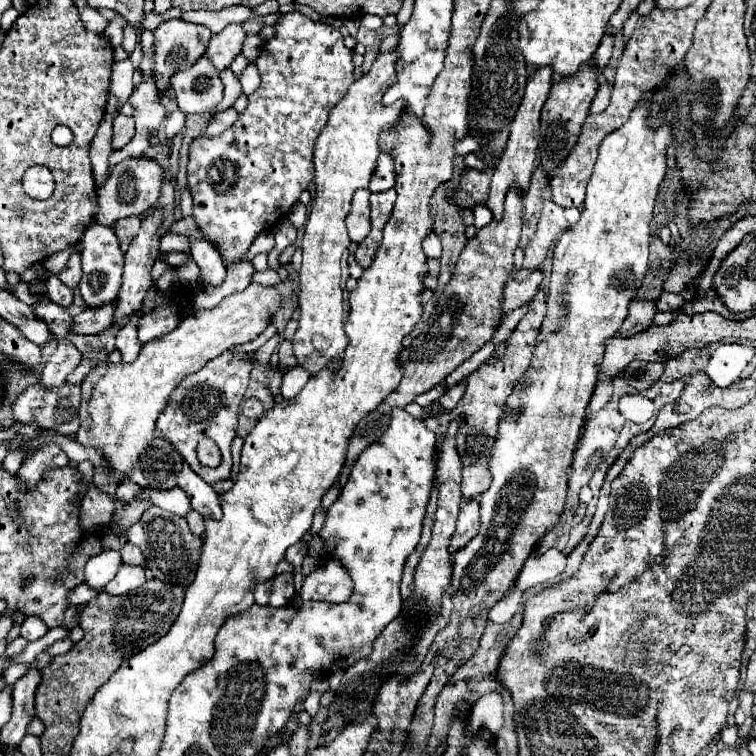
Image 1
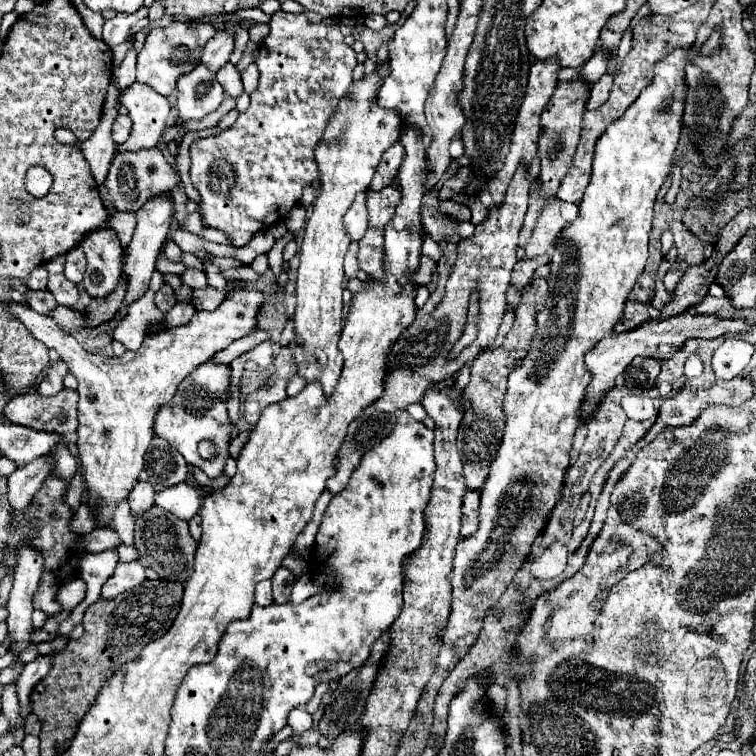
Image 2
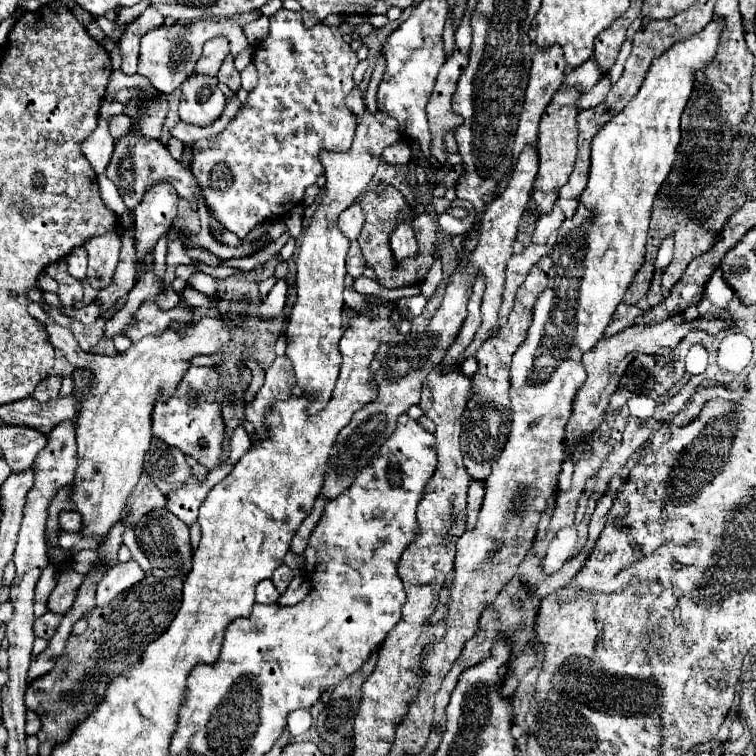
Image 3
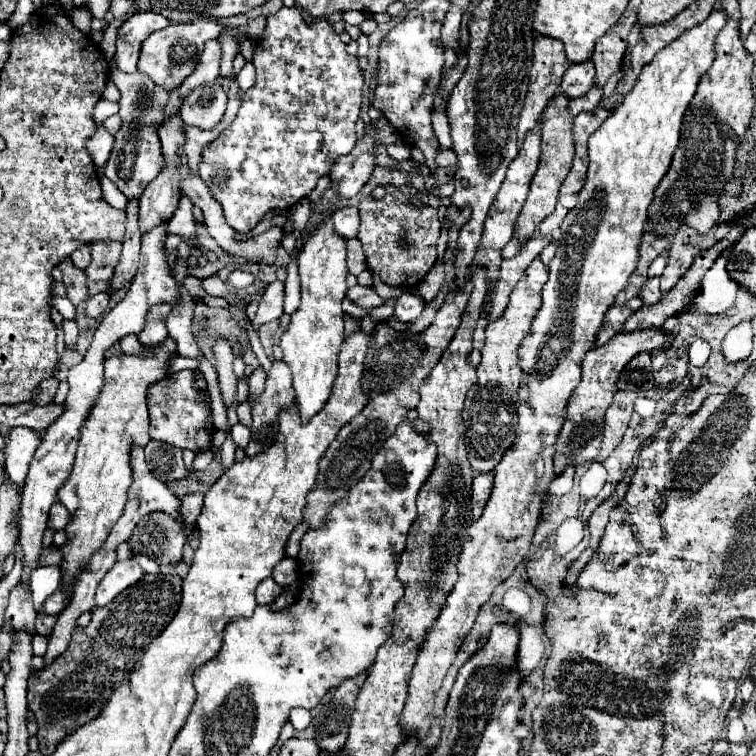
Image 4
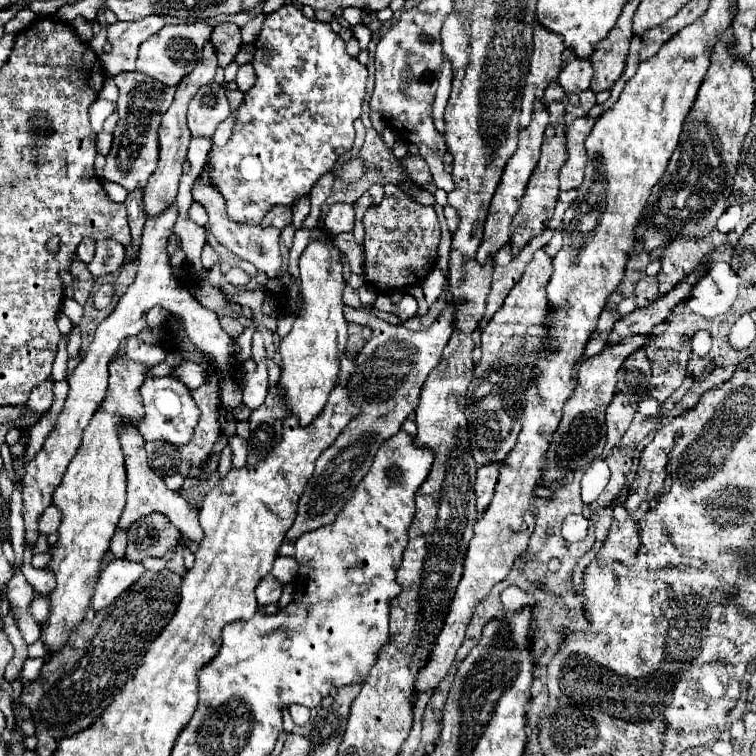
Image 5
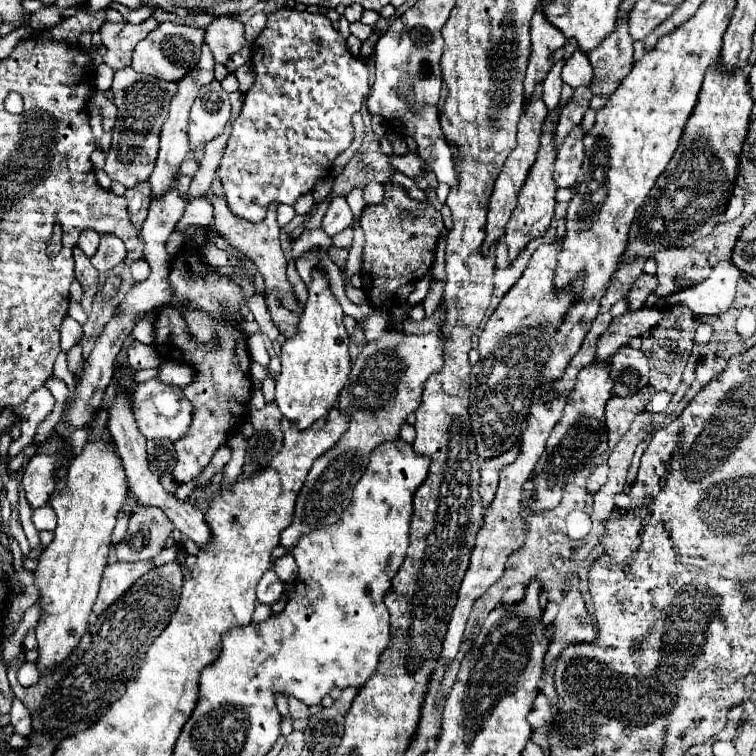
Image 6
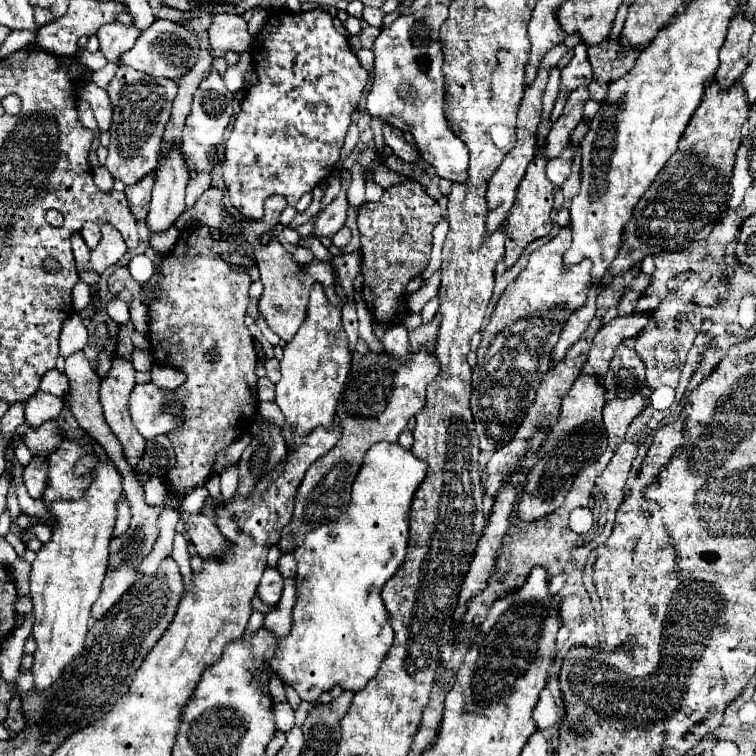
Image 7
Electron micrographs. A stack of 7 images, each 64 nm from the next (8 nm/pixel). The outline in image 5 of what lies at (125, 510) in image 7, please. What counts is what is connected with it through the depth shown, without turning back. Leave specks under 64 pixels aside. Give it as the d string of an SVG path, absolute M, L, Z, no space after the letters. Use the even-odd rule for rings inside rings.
M116 532L116 536L112 538L112 544L110 544L110 550L114 552L116 558L124 558L126 556L126 534Z

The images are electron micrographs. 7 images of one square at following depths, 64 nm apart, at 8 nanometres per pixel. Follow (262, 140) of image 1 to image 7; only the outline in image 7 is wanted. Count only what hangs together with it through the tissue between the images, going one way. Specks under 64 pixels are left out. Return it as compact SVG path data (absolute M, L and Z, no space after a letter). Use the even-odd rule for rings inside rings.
M322 10L272 14L264 30L254 38L250 54L254 58L258 84L248 88L242 110L226 140L222 178L232 206L248 220L262 220L264 200L268 196L284 196L290 206L296 206L302 194L312 192L320 180L334 172L352 122L350 116L358 108L362 90L368 84L368 70L362 68L346 36L334 30L332 16Z

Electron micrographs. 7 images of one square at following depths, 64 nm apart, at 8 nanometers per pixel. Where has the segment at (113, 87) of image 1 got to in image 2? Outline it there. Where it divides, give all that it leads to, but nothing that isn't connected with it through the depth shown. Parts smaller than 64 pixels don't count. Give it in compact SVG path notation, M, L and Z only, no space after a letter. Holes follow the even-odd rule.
M130 46L130 52L126 54L124 62L114 70L114 84L120 94L134 84L134 76L136 76L136 52L134 46ZM118 100L112 110L106 110L102 114L102 120L100 120L100 126L96 128L96 132L90 136L90 140L86 140L82 144L82 152L84 152L84 156L92 168L92 174L100 186L104 184L110 162L114 158L116 144L110 136L110 128L114 124L114 118L120 114L120 106L122 106L122 102Z

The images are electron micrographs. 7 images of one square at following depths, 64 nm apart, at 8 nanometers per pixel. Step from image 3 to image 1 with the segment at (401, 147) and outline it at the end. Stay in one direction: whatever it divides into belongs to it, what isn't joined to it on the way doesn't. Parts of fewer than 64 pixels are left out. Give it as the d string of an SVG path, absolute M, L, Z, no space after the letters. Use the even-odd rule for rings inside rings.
M380 154L368 188L370 192L382 192L392 186L394 186L394 160L388 154Z

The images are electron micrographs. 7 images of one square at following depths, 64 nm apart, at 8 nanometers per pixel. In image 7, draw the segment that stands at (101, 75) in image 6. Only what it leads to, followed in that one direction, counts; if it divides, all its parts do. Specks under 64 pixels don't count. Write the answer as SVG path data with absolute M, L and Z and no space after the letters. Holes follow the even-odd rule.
M107 63L103 70L98 70L92 73L91 79L94 81L99 87L105 89L108 83L114 77L118 66L114 63Z

